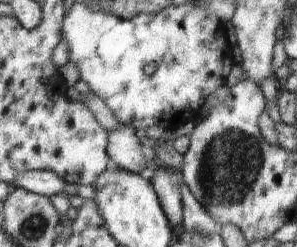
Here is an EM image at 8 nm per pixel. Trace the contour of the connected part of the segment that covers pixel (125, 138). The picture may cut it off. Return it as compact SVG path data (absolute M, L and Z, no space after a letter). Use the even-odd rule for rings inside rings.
M119 123L108 133L107 155L119 168L147 175L144 167L146 149L135 132L134 126Z

